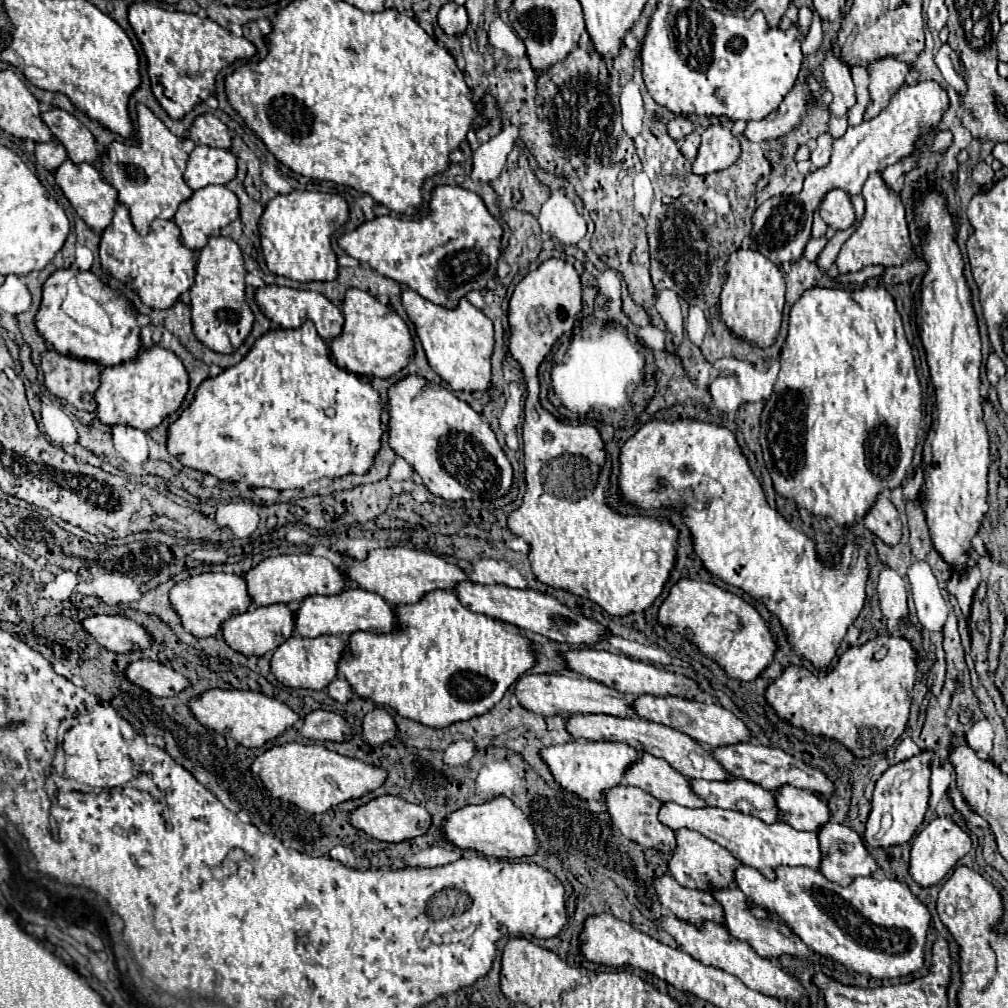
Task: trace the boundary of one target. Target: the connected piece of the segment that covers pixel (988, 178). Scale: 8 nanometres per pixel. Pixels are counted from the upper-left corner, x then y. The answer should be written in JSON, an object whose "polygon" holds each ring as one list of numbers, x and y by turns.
{"polygon":[[978,162,974,168,974,172,972,172,972,180,974,180,974,184,978,184,978,186,990,184,990,182,992,182,992,176,994,176,994,170,992,170,992,166,988,166,986,162]]}

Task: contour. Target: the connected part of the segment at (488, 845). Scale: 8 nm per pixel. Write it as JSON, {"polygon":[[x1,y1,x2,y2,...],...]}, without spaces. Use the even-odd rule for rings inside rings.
{"polygon":[[504,796,494,798,492,802,484,804,468,804,460,810,454,810,444,818,442,822,442,834,444,840,458,848,470,848,486,856,496,858,520,858,536,852,536,834,532,824,526,820,526,816]]}

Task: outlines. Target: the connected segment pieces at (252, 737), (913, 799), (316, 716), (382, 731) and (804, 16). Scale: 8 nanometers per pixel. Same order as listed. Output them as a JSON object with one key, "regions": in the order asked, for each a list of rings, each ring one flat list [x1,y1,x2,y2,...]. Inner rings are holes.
{"regions":[[[210,688,210,690,202,692,200,696,192,698,188,702,188,706,202,726,206,726,222,736,230,736,246,748,262,746,266,740,280,736,286,728,294,726,294,722,298,720,298,714,292,712,286,704,278,702,276,698,264,696,262,692,252,692,252,690]],[[922,752,920,756,914,756,910,760,904,760,900,764,890,766,880,780,876,782,874,794,872,794,872,810,866,822,866,842,872,848,888,848,896,844,906,844,912,834,918,830,918,826,924,820,926,808,928,808,928,798,930,798,930,752],[884,816,892,818,892,824,888,830,882,830,882,820]],[[312,710,304,716,302,726,298,728,298,734,310,740,344,742,344,740,350,740,352,730,340,714,334,714,328,710]],[[374,708,362,718,362,738,370,746,384,744,396,736,396,724,384,708]],[[800,8,800,12,798,12,798,26,800,26,800,32,804,36,808,34,810,24,812,24,812,10,810,8]]]}

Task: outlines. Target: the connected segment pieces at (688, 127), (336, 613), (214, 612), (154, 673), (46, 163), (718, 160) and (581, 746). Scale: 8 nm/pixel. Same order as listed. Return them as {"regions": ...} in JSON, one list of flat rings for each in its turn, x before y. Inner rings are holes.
{"regions":[[[676,116,674,120,668,122,666,132,668,132,668,136,670,136,672,140,682,142,690,132,694,132,694,124,692,124,686,116]],[[346,588,334,596,312,596,300,602,298,610,294,612,294,630,304,638,316,638,320,634,352,634,358,630,364,632,392,632,396,626,392,606,384,602,378,594,366,592,362,588]],[[206,572,198,576,190,576,178,582,170,590,170,606,180,616,184,630,188,630,196,638,216,636,220,632,220,622,242,614,250,608,250,598,246,592,246,582,242,576,226,574,226,572]],[[146,658,128,664,124,674,132,684,136,684,136,686,144,688,146,692,150,692,152,696,160,696,160,698,176,696,178,692,182,692,188,686,188,680,182,674,174,672,172,668,168,668,160,662,146,660]],[[56,140,36,144,34,156,36,156,36,162,38,162,40,166,44,166,46,170,50,170,50,172,54,172,54,170,68,158,64,146,62,146,60,142,56,142]],[[712,124,702,132,702,144,692,164,692,172,702,176,728,168,740,156,740,142,732,136,730,128]],[[566,742,560,746,548,746,540,750,540,758,548,764,554,780,568,792,578,794,580,798,600,800,606,788,618,786,626,768,636,762,636,750,620,742]]]}

